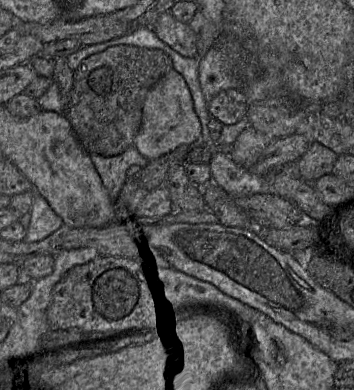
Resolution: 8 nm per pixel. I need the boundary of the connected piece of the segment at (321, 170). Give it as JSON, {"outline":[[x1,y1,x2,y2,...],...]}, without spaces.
{"outline":[[319,142,311,143,309,149,297,161,302,180,315,182,330,174,338,155]]}

